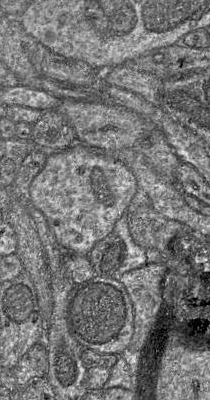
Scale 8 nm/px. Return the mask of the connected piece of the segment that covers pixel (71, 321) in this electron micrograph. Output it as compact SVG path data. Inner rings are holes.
M94 276L74 285L67 298L67 324L82 347L100 354L126 354L134 333L134 311L123 284L113 277Z

